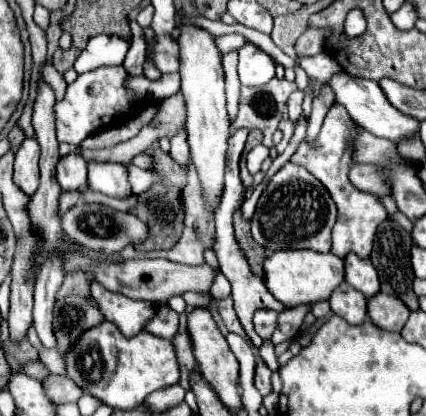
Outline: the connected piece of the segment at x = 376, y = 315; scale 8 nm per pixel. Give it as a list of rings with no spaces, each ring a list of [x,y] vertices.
[[[380,291],[368,299],[368,317],[380,329],[400,331],[408,321],[408,315],[410,309],[394,295],[386,295]]]

